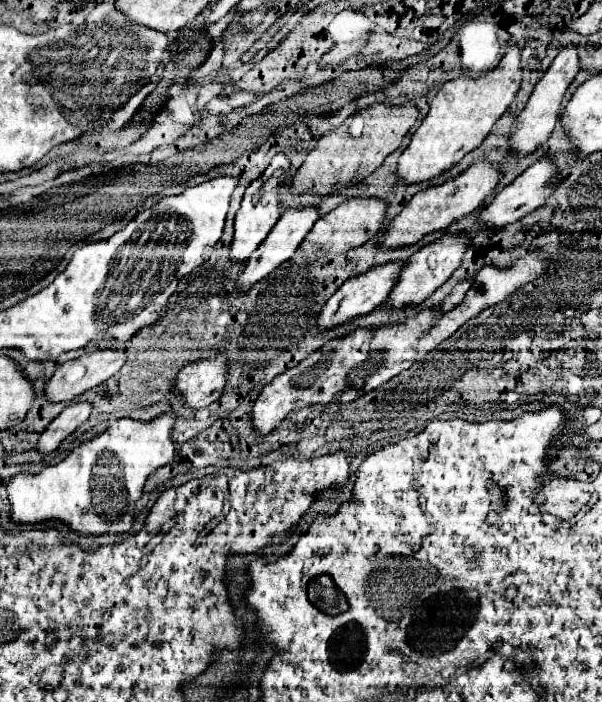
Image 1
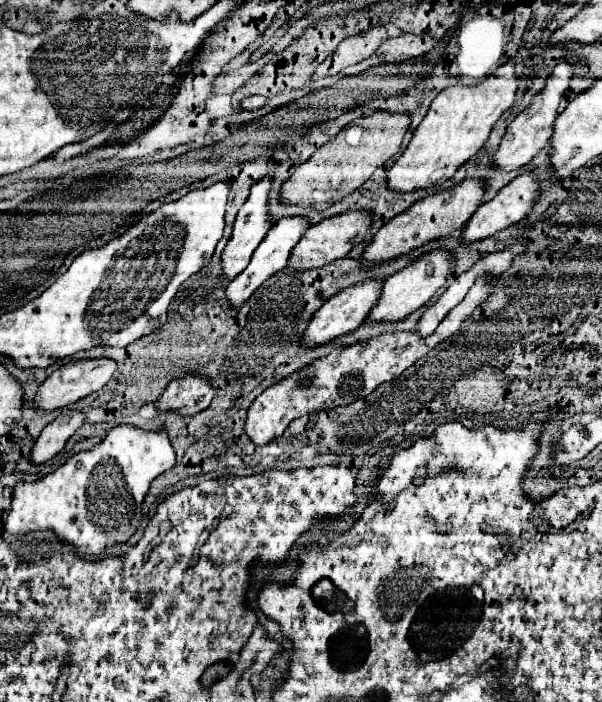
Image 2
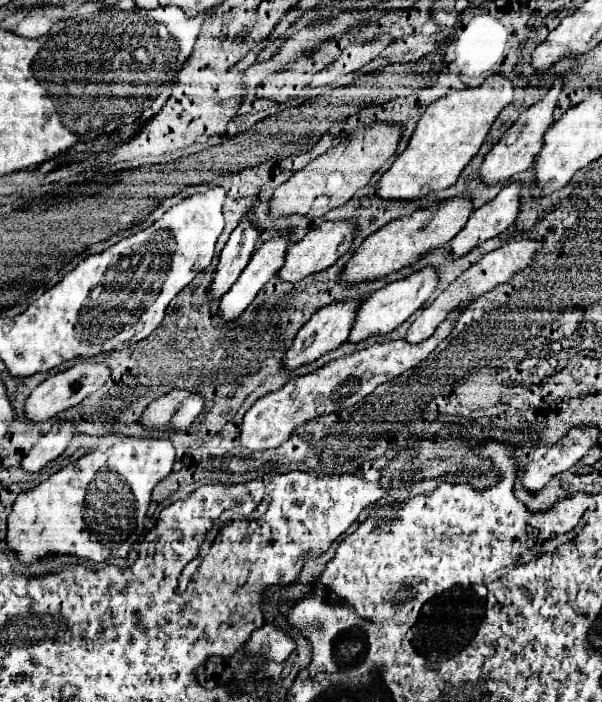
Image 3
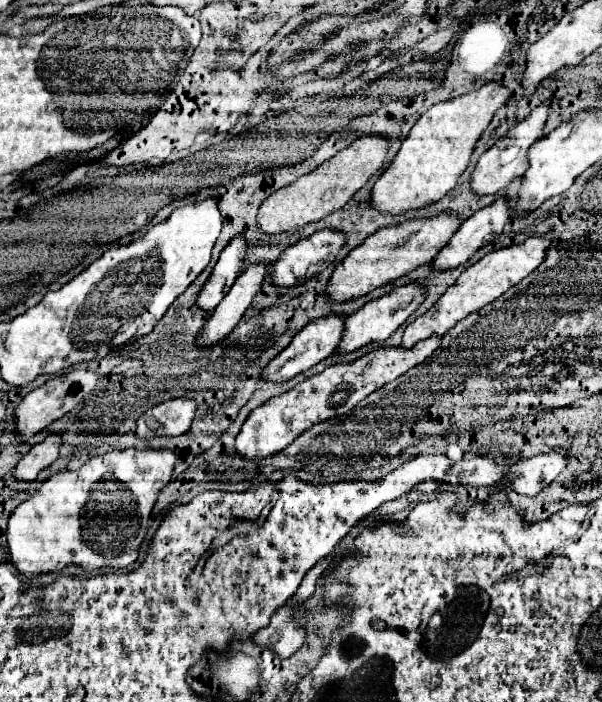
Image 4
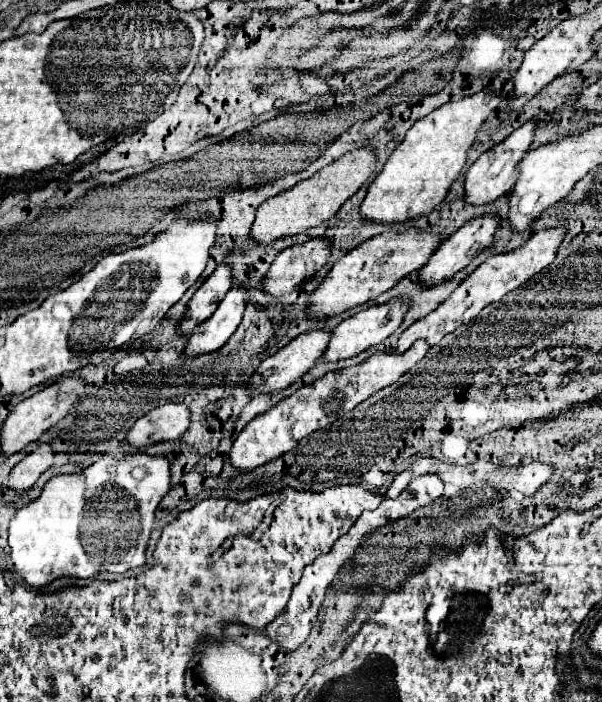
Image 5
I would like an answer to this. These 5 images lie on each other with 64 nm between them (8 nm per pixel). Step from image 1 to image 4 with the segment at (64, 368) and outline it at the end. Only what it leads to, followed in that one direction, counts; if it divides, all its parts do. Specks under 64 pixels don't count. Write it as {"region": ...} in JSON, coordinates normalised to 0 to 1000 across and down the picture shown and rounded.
{"region":[[[120,527],[113,533],[100,533],[93,538],[83,538],[70,553],[43,561],[37,567],[37,573],[27,581],[27,593],[23,593],[23,615],[30,618],[27,630],[47,630],[56,618],[70,615],[83,601],[103,595],[110,587],[116,587],[123,578],[130,578],[136,573],[136,567],[143,567],[153,553],[163,544],[163,533],[153,527]]]}

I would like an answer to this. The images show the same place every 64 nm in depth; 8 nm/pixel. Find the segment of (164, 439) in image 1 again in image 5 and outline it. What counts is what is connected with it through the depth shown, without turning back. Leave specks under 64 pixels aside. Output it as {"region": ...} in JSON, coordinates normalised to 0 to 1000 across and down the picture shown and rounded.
{"region":[[[226,647],[226,650],[209,650],[206,655],[189,655],[183,650],[169,650],[163,658],[156,658],[150,667],[143,667],[133,675],[103,675],[103,678],[90,678],[73,689],[73,698],[66,704],[63,712],[56,712],[53,718],[33,724],[27,729],[27,735],[17,744],[17,764],[13,764],[13,775],[17,775],[17,792],[23,801],[23,812],[56,838],[70,838],[96,823],[106,821],[120,821],[120,823],[156,823],[166,815],[189,815],[189,818],[209,818],[219,809],[239,806],[243,803],[243,778],[249,769],[249,758],[252,758],[252,746],[256,746],[256,729],[266,718],[266,712],[282,701],[282,661],[272,650],[243,650],[243,647]]]}

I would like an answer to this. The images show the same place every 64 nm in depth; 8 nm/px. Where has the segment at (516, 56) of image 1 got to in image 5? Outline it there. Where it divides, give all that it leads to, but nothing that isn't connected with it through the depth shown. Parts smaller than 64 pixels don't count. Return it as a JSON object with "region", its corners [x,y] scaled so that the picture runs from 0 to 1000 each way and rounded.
{"region":[[[794,131],[791,137],[744,145],[694,171],[674,188],[668,205],[648,219],[635,245],[615,259],[611,276],[598,291],[598,311],[621,319],[651,319],[711,308],[741,282],[748,262],[774,231],[777,211],[784,208],[794,185],[831,145],[831,137]]]}

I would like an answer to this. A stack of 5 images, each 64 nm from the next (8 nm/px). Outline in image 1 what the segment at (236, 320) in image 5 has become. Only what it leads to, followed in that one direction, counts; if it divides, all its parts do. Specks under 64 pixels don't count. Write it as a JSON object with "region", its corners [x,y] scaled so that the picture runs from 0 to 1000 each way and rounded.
{"region":[[[485,296],[485,299],[472,299],[468,308],[465,308],[465,313],[458,316],[458,322],[449,328],[449,333],[439,339],[439,345],[425,353],[425,359],[415,365],[405,387],[399,387],[399,399],[392,399],[392,416],[409,416],[412,410],[419,410],[419,405],[425,405],[429,399],[442,396],[465,376],[472,376],[475,370],[482,370],[488,365],[488,359],[495,356],[495,350],[502,348],[505,336],[518,328],[518,322],[522,322],[525,313],[528,313],[528,299],[525,296]]]}

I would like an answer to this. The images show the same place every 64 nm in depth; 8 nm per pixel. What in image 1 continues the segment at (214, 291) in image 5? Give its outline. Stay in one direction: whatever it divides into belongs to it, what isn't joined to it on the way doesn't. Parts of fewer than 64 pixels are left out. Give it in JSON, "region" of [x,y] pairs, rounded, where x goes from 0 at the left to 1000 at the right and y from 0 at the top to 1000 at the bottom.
{"region":[[[458,219],[449,236],[442,239],[442,245],[409,268],[399,299],[392,302],[392,311],[389,311],[389,339],[382,345],[382,362],[379,362],[385,373],[412,373],[415,362],[432,350],[432,345],[445,336],[452,322],[462,316],[468,305],[468,293],[462,293],[462,271],[472,265],[478,239],[482,239],[478,222]]]}

